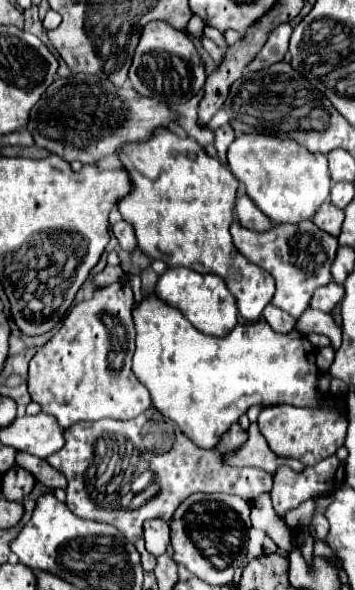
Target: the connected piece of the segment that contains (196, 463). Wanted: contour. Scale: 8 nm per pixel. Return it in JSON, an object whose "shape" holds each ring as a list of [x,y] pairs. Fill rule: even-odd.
{"shape":[[[148,408],[146,412],[142,412],[140,416],[136,416],[136,418],[132,418],[132,420],[108,420],[108,418],[104,418],[104,420],[98,420],[98,422],[78,422],[78,424],[74,424],[74,426],[70,426],[70,428],[66,428],[64,430],[64,440],[66,440],[66,444],[64,444],[64,448],[60,450],[60,452],[56,452],[56,454],[52,454],[50,458],[48,458],[48,464],[52,466],[52,468],[56,468],[56,470],[60,470],[64,476],[66,476],[66,480],[68,480],[68,488],[66,488],[66,492],[68,492],[68,498],[66,498],[66,506],[76,514],[76,516],[80,516],[80,518],[88,518],[88,520],[98,520],[98,522],[106,522],[106,524],[112,524],[112,526],[116,526],[134,546],[136,546],[136,550],[140,552],[140,556],[142,556],[142,568],[144,570],[154,570],[154,566],[156,566],[156,558],[152,556],[152,554],[148,554],[146,552],[146,548],[144,548],[144,540],[142,540],[142,522],[144,520],[148,520],[148,518],[162,518],[162,520],[170,520],[172,518],[172,514],[174,514],[174,510],[180,506],[180,502],[184,502],[190,494],[194,494],[194,492],[220,492],[220,494],[236,494],[236,496],[240,496],[240,498],[244,498],[246,502],[252,502],[254,498],[258,498],[260,494],[266,494],[266,492],[270,492],[272,490],[272,474],[270,472],[266,472],[266,470],[262,470],[262,468],[252,468],[252,466],[244,466],[244,468],[230,468],[228,470],[228,464],[226,464],[226,454],[228,454],[228,434],[224,434],[224,438],[220,438],[220,440],[226,440],[224,442],[224,448],[218,448],[218,450],[206,450],[206,448],[200,448],[200,446],[196,446],[192,440],[188,440],[182,432],[180,432],[180,428],[174,424],[174,422],[170,422],[168,418],[164,418],[156,408]]]}

